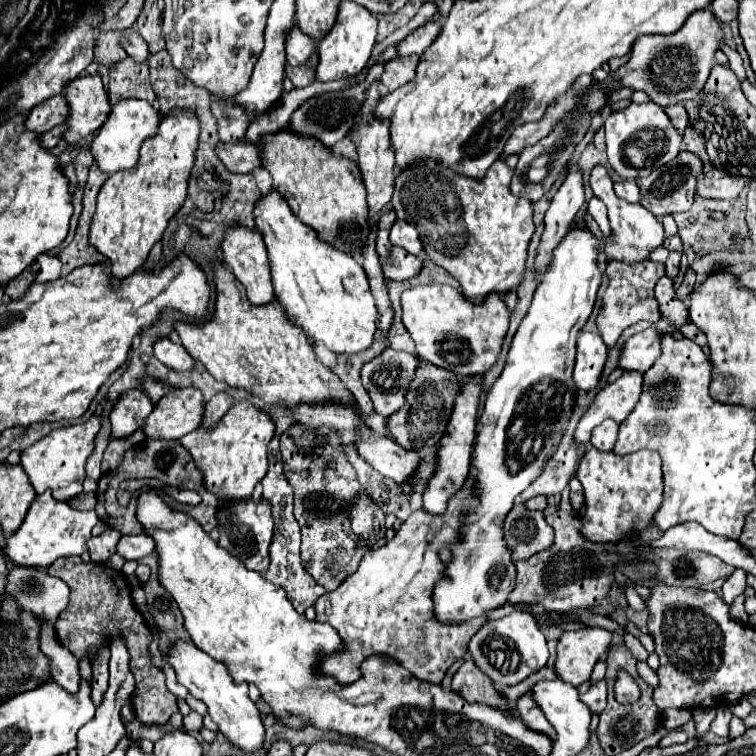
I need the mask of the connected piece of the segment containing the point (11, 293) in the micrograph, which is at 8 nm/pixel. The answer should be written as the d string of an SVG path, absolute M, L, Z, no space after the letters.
M35 262L35 264L31 264L25 272L21 272L21 276L13 278L13 282L5 286L7 296L9 296L11 300L23 300L25 294L27 294L27 290L31 288L31 284L33 284L35 278L37 278L37 272L39 272L39 264Z

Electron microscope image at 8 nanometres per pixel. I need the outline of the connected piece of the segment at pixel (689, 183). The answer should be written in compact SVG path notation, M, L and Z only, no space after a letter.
M679 152L679 156L657 170L653 170L647 178L637 180L641 188L641 206L649 208L655 216L675 214L675 212L687 212L697 196L697 178L703 172L703 162L699 156L691 152Z

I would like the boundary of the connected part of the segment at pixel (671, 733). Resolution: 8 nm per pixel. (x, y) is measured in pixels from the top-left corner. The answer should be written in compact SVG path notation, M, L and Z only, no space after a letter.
M680 728L669 730L665 737L661 739L658 746L661 748L675 744L683 744L688 740L687 734Z

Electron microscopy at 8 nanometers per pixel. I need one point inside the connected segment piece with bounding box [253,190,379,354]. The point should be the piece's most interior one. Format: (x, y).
(325, 292)

